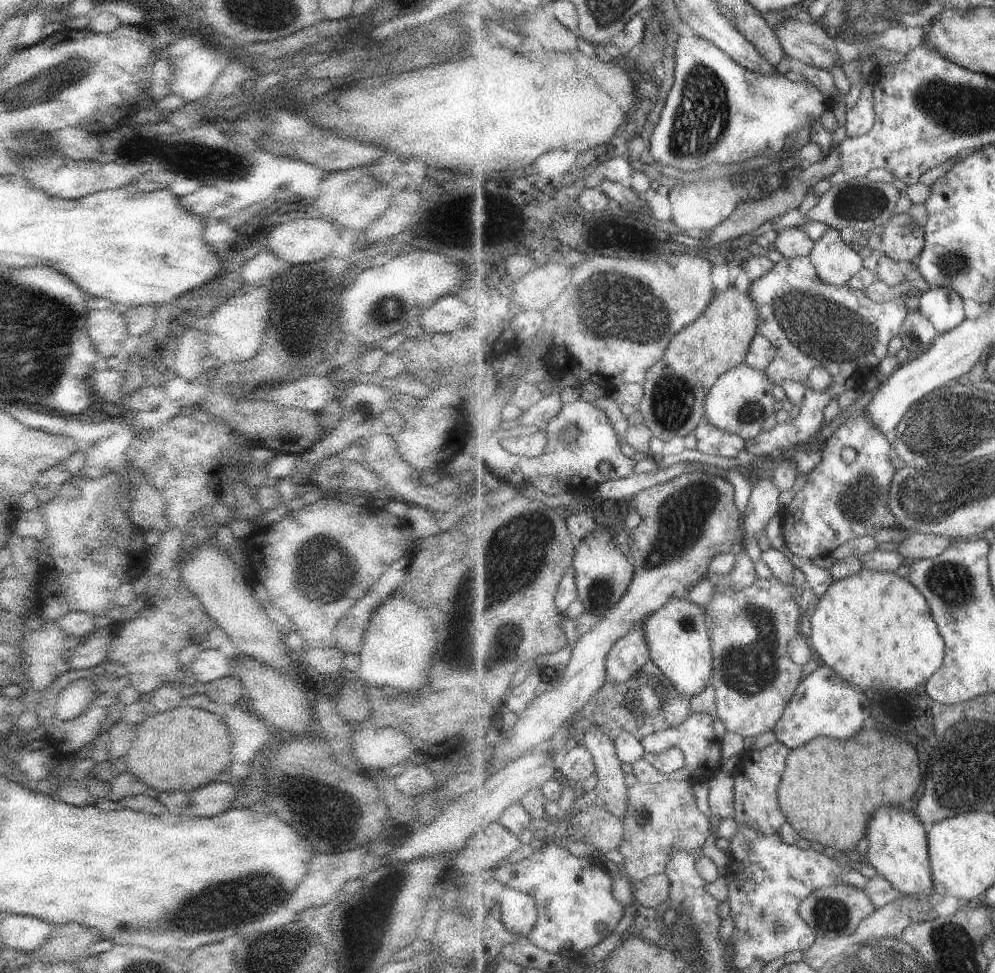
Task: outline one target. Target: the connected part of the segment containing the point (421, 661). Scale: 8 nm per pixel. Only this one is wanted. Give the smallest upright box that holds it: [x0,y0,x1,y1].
[358,589,435,693]

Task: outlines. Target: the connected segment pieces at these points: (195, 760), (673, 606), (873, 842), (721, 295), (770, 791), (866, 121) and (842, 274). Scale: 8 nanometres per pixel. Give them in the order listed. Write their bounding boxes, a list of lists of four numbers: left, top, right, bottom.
[[123,704,232,796],[642,593,714,698],[863,808,934,897],[639,286,758,442],[734,742,790,834],[846,84,876,137],[808,227,863,286]]

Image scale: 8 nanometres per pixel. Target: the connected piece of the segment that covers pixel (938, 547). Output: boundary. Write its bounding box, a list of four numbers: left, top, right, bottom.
[897,533,951,561]

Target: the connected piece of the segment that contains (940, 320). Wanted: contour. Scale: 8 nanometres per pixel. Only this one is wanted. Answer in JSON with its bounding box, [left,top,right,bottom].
[917,286,966,335]

